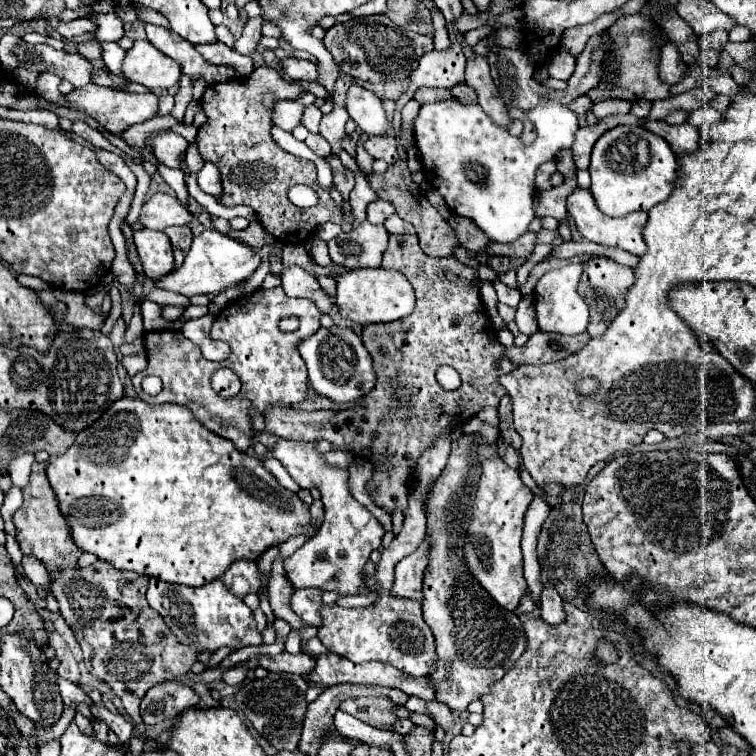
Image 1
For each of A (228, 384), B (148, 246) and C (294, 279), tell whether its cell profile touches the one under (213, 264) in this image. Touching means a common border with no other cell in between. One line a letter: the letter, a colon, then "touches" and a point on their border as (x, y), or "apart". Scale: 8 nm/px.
A: apart
B: touches (164, 275)
C: apart

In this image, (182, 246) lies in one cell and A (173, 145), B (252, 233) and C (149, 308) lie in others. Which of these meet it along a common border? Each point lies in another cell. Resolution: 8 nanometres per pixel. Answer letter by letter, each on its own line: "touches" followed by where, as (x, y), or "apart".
A: apart
B: apart
C: apart

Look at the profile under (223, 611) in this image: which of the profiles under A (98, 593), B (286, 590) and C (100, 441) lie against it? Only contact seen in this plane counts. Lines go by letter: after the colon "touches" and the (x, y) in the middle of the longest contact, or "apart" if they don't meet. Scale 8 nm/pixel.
A: touches (164, 621)
B: apart
C: touches (183, 583)

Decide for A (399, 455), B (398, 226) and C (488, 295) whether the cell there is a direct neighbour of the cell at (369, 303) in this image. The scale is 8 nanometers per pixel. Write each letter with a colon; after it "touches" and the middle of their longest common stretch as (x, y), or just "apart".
A: touches (413, 292)
B: apart
C: apart

